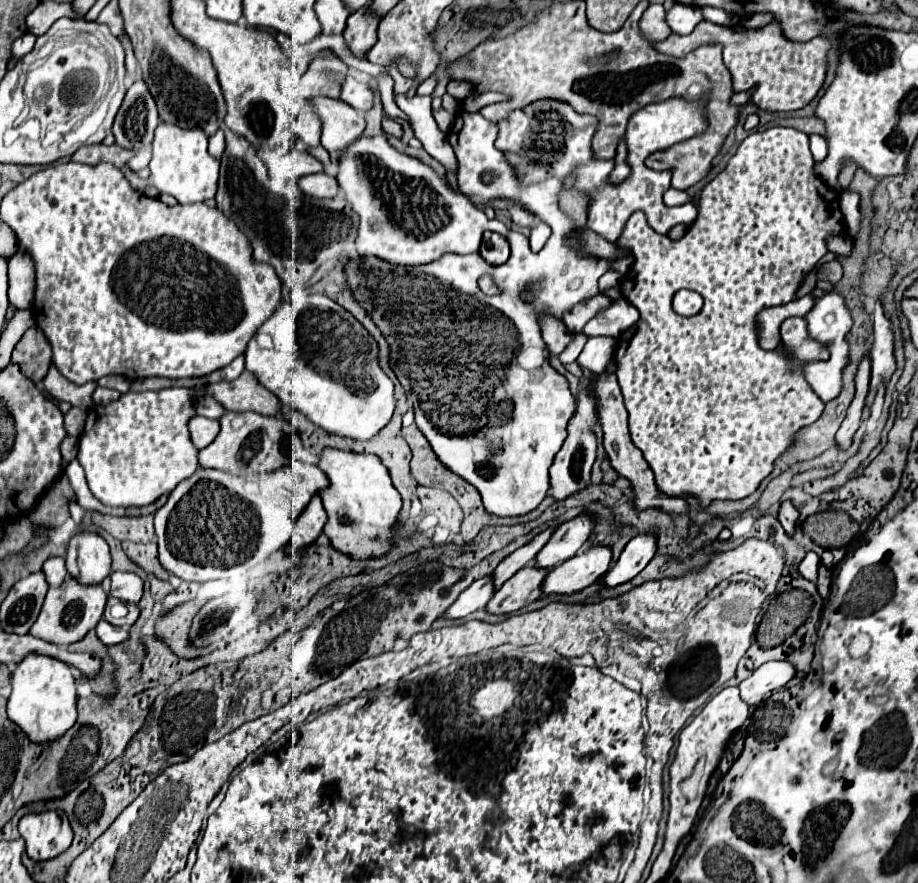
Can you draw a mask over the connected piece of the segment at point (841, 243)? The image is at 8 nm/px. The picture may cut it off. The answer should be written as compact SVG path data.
M842 232L842 234L830 236L830 240L826 244L828 244L828 250L832 250L836 256L844 256L844 254L850 254L852 238L848 236L848 232Z

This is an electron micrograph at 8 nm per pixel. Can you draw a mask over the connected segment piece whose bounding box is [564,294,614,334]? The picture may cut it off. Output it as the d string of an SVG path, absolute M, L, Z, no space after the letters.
M600 294L600 300L590 300L590 302L586 302L586 304L578 304L576 308L572 308L572 310L564 316L566 328L568 328L572 334L578 334L578 332L586 326L586 322L588 322L596 312L600 312L602 308L608 308L612 302L614 302L614 300L610 300L608 296Z

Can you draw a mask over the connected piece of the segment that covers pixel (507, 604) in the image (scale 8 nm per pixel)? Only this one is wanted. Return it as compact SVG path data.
M526 566L518 570L518 574L510 578L510 582L502 584L502 588L488 602L486 610L494 614L512 614L520 610L542 594L542 582L546 580L548 572L548 568L538 566Z

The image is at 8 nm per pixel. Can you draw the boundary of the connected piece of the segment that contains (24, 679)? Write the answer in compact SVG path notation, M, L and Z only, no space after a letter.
M30 652L12 674L8 716L34 738L34 742L48 742L60 738L76 722L76 698L78 694L70 666L58 658Z

